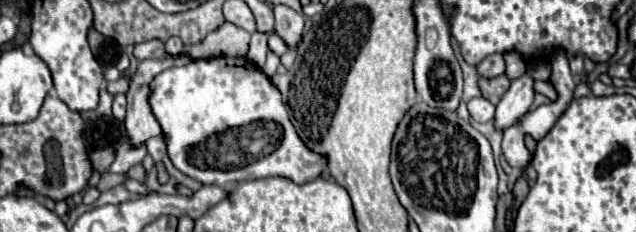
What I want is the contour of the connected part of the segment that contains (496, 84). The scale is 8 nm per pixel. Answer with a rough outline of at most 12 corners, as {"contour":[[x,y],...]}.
{"contour":[[506,75],[480,79],[484,99],[494,105],[508,91]]}

